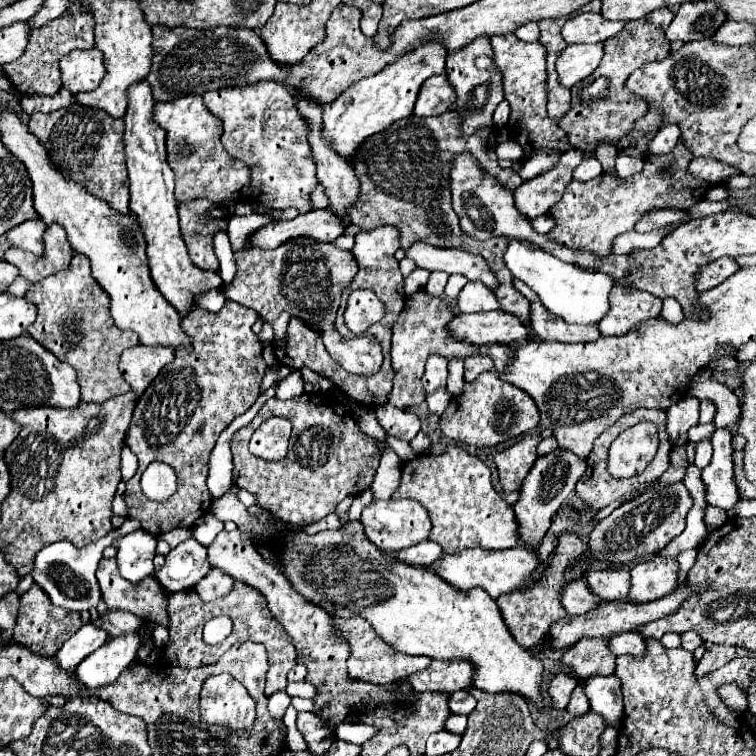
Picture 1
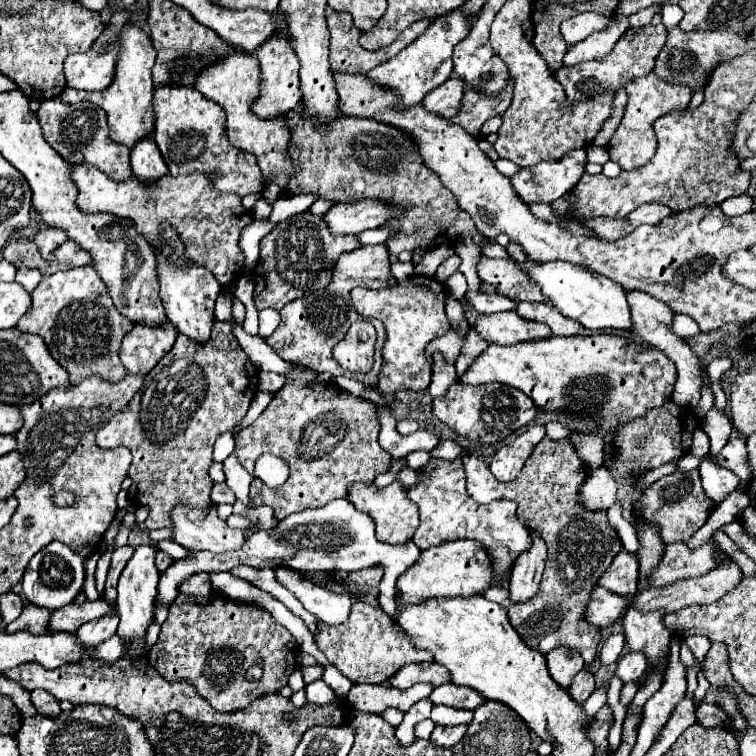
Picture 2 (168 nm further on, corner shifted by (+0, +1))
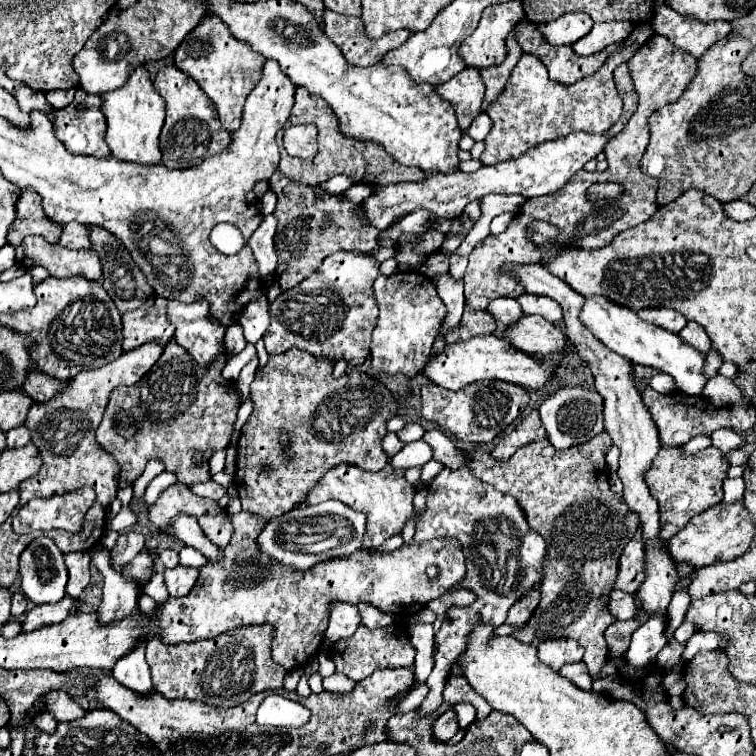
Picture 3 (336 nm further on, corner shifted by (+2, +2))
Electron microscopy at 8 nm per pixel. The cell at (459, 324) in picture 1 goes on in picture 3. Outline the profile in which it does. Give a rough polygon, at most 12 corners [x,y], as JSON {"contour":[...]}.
{"contour":[[523,315],[503,339],[531,355],[565,349],[563,331],[539,315]]}

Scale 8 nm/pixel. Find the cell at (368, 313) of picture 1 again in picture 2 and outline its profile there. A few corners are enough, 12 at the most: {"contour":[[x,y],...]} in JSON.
{"contour":[[421,274],[355,288],[363,318],[385,324],[381,394],[425,390],[425,348],[449,330],[445,286]]}

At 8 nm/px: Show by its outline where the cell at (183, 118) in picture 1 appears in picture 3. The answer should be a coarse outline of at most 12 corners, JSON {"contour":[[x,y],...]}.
{"contour":[[175,65],[155,89],[167,103],[163,165],[187,169],[229,149],[201,87]]}

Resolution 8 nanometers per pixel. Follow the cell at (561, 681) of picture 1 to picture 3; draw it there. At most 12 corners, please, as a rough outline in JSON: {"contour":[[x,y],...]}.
{"contour":[[571,639],[543,641],[539,659],[555,671],[581,661],[583,647]]}

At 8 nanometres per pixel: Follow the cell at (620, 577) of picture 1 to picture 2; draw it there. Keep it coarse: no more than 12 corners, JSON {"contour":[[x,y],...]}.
{"contour":[[621,550],[601,576],[619,596],[637,594],[639,560]]}

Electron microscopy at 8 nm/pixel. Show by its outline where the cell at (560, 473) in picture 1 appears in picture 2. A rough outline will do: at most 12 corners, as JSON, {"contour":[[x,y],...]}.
{"contour":[[543,538],[517,558],[509,600],[527,602],[539,592],[545,568]]}

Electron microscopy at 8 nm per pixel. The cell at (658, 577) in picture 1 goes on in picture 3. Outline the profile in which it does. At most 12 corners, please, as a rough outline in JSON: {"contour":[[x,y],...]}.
{"contour":[[719,503],[667,541],[701,569],[743,555],[755,527],[743,503]]}

